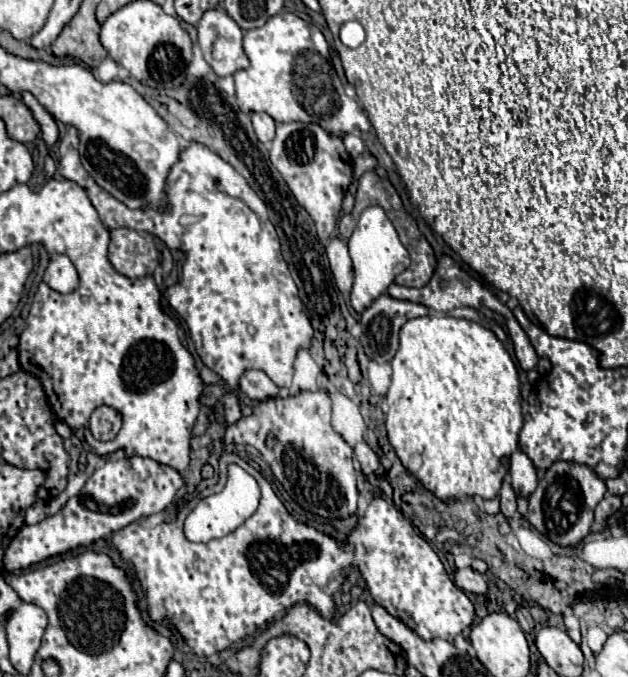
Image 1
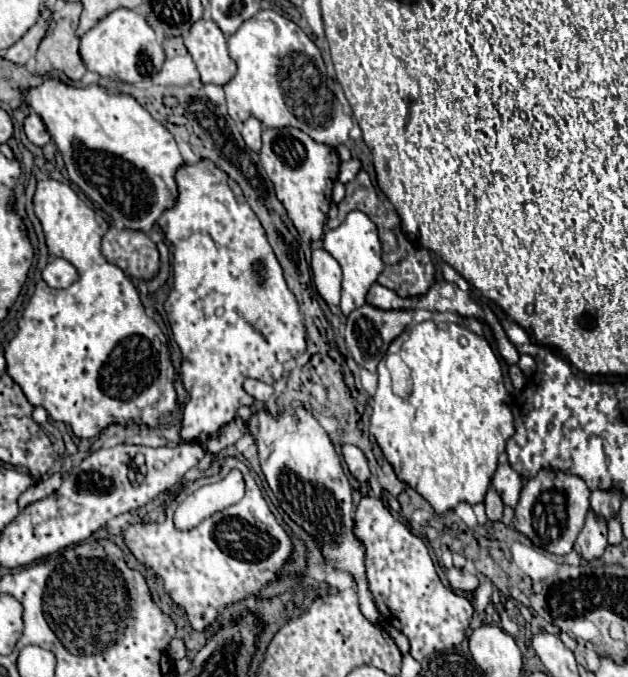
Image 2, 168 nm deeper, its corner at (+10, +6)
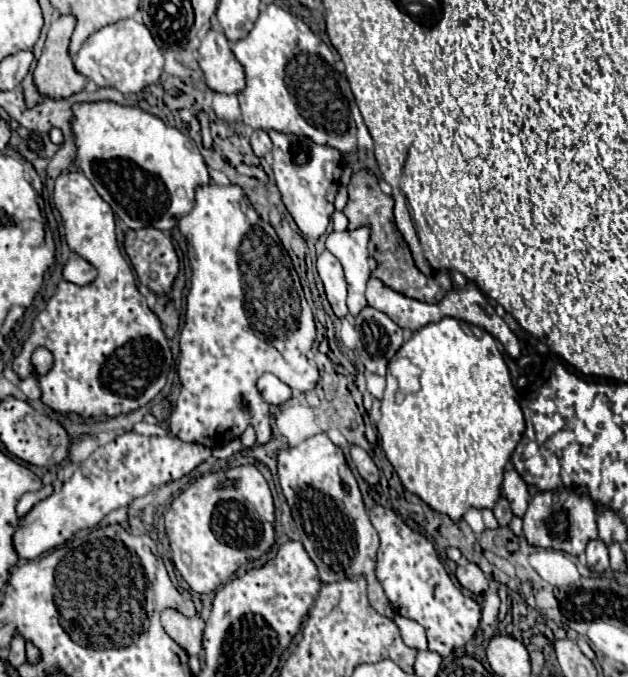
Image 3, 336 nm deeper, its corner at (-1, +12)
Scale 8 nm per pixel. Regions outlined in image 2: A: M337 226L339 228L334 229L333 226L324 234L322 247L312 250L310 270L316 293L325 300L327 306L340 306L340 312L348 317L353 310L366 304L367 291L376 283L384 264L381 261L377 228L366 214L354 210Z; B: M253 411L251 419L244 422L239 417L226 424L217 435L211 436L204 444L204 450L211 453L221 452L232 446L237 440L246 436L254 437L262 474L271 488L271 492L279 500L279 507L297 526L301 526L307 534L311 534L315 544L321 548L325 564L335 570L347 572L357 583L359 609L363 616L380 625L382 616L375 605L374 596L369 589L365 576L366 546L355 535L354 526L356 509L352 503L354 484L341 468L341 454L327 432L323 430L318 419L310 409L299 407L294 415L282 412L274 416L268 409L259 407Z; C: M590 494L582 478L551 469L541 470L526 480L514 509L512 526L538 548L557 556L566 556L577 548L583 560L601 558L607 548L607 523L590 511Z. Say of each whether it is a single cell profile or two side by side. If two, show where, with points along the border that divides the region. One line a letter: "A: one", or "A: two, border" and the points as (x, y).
A: two, border (321, 248), (340, 267), (341, 287), (338, 299), (339, 305)
B: one
C: two, border (589, 510), (576, 536), (575, 547)

